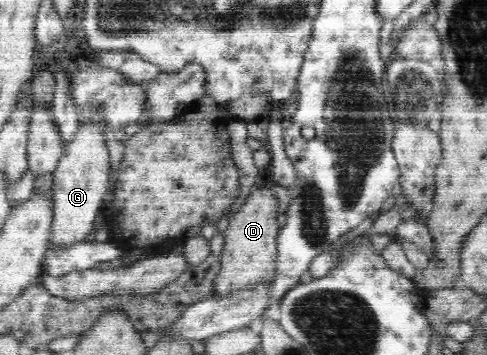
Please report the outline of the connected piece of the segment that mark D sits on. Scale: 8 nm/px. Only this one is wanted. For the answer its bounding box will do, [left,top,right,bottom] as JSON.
[213,189,281,296]

